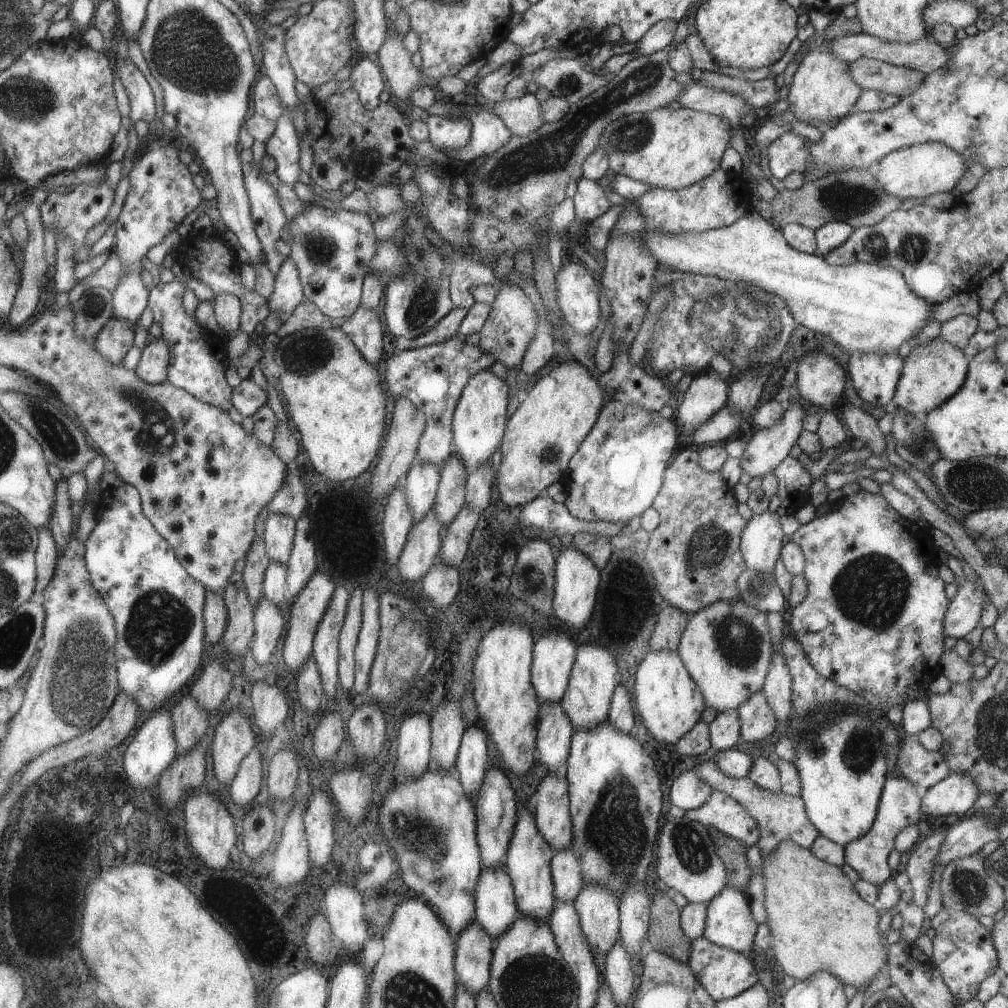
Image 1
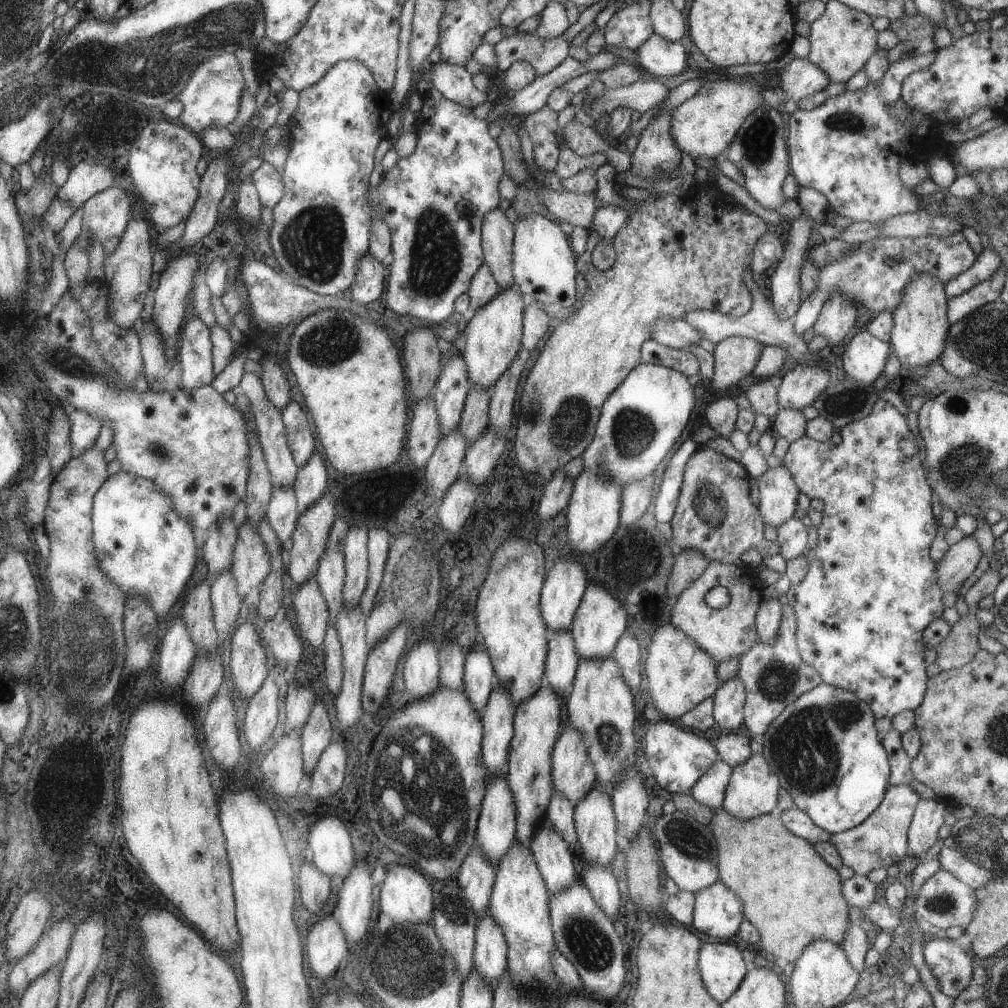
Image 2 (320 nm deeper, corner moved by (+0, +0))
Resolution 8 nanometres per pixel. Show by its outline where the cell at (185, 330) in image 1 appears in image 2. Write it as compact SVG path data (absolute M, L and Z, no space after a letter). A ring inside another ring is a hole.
M194 316L187 320L181 331L181 350L177 355L181 367L179 384L186 390L210 384L215 376L212 371L212 344L208 326L198 316Z

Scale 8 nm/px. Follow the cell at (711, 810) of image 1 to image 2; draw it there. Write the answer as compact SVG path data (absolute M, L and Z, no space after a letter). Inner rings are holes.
M751 753L747 762L741 762L739 766L732 767L727 786L725 786L721 810L725 810L727 814L731 814L739 822L775 812L777 810L777 790L779 790L779 786L778 778L767 766L767 761L763 758L763 755Z

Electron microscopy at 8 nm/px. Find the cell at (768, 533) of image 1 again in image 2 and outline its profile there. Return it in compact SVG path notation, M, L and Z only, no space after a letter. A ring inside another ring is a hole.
M781 465L769 468L758 482L759 502L756 508L762 524L777 528L799 508L799 490L791 474Z

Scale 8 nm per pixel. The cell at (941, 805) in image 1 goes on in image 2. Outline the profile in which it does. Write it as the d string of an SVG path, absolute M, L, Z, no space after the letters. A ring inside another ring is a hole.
M933 799L919 800L906 832L906 856L920 858L937 840L937 830L943 824L946 805Z

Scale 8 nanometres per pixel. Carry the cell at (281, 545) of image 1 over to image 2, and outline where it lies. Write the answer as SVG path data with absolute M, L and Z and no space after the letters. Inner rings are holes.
M245 371L241 375L237 389L248 398L249 408L256 422L256 433L264 454L269 482L271 482L272 488L277 488L277 486L294 486L298 468L293 462L292 454L287 444L281 411L278 411L278 408L275 408L275 405L267 398L262 382L257 374Z

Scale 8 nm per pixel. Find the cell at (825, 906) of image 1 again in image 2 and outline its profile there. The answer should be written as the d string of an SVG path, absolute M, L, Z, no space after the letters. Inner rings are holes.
M719 807L712 810L711 832L717 844L718 880L741 900L743 916L758 930L763 954L777 962L795 962L805 946L813 940L829 940L841 947L844 934L850 927L849 906L841 894L841 879L802 838L791 834L776 812L764 814L745 822L735 820Z

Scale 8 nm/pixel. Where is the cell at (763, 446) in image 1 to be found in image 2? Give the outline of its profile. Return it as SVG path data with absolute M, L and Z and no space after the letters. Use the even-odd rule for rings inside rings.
M799 364L783 374L776 389L779 409L797 409L813 402L813 399L830 382L831 373L823 365Z

